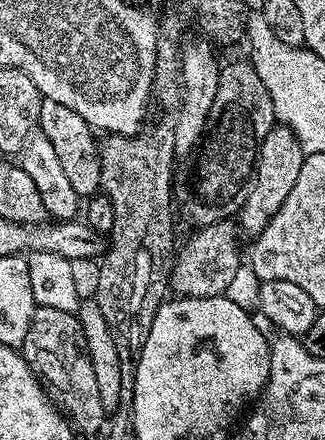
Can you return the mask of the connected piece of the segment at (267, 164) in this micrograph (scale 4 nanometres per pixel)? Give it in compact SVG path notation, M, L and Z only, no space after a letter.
M276 125L265 133L265 141L259 146L259 156L255 159L253 178L241 199L237 212L237 227L244 236L256 237L262 233L285 199L297 185L305 152L297 137L289 128Z

